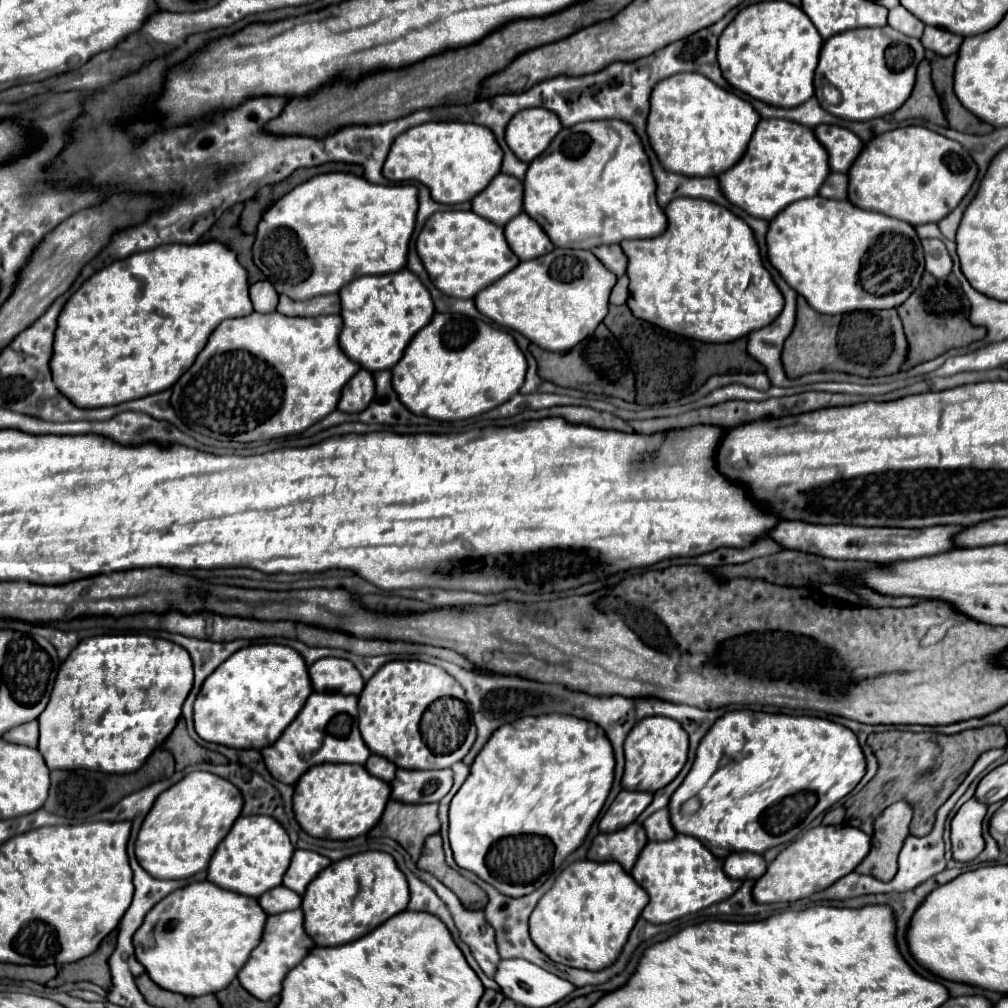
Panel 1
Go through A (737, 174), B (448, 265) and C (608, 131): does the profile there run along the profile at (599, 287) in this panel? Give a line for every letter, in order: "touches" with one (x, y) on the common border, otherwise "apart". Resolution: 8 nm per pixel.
A: apart
B: touches (497, 280)
C: touches (572, 248)

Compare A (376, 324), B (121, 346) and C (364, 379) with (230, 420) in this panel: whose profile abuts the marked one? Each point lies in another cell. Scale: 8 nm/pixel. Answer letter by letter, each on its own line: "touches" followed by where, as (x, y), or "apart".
A: touches (340, 345)
B: touches (207, 342)
C: touches (343, 386)

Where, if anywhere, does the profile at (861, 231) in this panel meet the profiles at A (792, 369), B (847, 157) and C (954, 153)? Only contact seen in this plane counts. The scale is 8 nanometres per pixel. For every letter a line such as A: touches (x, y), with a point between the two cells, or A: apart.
A: touches (841, 314)
B: apart
C: touches (881, 213)

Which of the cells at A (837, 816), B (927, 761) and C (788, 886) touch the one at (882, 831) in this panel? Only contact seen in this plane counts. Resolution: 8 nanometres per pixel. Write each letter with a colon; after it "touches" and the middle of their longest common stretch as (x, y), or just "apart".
A: apart
B: touches (888, 806)
C: touches (866, 853)

